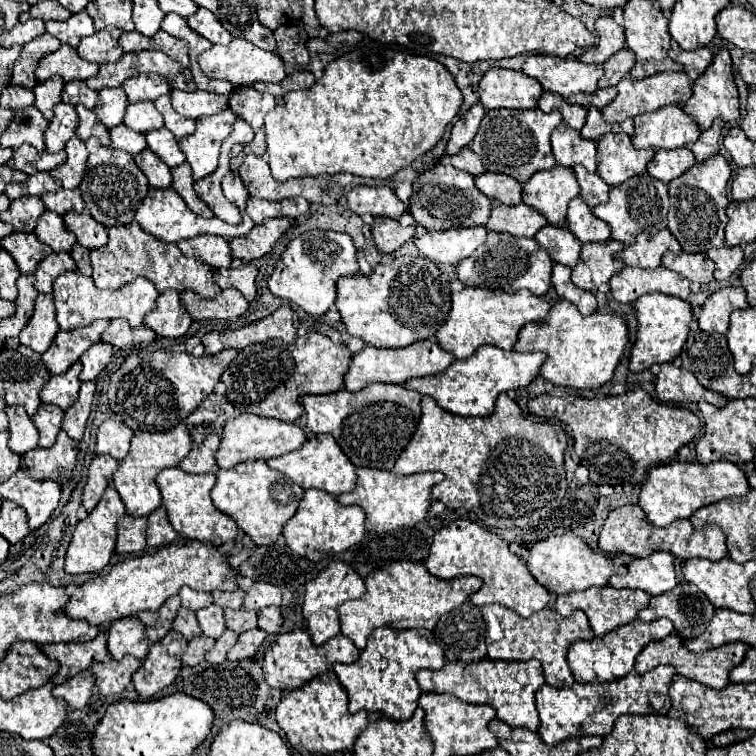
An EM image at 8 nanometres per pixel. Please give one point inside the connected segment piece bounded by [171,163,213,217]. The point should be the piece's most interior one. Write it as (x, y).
(182, 181)

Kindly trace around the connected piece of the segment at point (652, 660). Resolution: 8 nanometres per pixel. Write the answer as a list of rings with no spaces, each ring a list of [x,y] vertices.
[[[669,635],[661,641],[653,641],[649,643],[637,657],[635,661],[635,671],[637,673],[647,673],[651,669],[655,669],[657,665],[671,665],[675,667],[675,671],[679,675],[685,675],[689,679],[695,679],[699,681],[701,685],[707,685],[707,687],[713,687],[713,689],[723,689],[729,685],[729,671],[739,665],[747,653],[749,645],[743,643],[743,641],[733,641],[733,643],[727,643],[727,645],[721,645],[721,647],[715,647],[715,649],[707,649],[703,653],[691,653],[689,649],[685,649],[683,641],[679,635]]]

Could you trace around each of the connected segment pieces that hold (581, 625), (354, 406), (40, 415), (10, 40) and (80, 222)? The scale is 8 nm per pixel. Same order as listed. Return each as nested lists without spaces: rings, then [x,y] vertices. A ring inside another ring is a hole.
[[[489,605],[489,609],[497,615],[505,637],[489,647],[489,659],[507,659],[507,661],[525,661],[539,659],[545,671],[545,681],[555,687],[571,687],[575,683],[573,673],[567,665],[567,649],[573,641],[593,639],[593,631],[589,627],[587,615],[583,611],[575,611],[571,617],[561,617],[553,609],[543,609],[523,619],[515,611],[509,611],[503,605]]]
[[[373,383],[361,391],[337,391],[331,395],[303,395],[299,403],[305,409],[307,427],[313,433],[329,433],[335,437],[341,451],[349,457],[349,461],[355,467],[373,467],[373,469],[393,469],[395,459],[403,451],[403,447],[409,443],[413,433],[417,431],[419,419],[421,419],[421,407],[419,407],[421,395],[417,391],[405,389],[403,385],[387,385],[387,383]]]
[[[41,405],[31,419],[39,431],[39,445],[51,447],[57,439],[57,433],[61,431],[63,411],[55,409],[55,405]]]
[[[29,19],[27,23],[17,23],[5,37],[3,47],[11,47],[11,45],[25,45],[33,39],[37,39],[39,35],[45,33],[45,23],[39,19]]]
[[[87,211],[83,213],[65,213],[63,221],[67,229],[71,229],[77,235],[77,243],[81,243],[87,249],[97,249],[107,243],[107,229],[105,225],[99,225]]]

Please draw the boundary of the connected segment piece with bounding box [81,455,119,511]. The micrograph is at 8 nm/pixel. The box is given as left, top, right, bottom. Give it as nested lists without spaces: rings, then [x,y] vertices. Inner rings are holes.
[[[95,455],[95,459],[91,461],[87,483],[83,487],[83,497],[81,497],[81,505],[87,511],[91,511],[99,503],[105,487],[111,483],[111,475],[117,465],[119,461],[113,459],[111,455]]]

